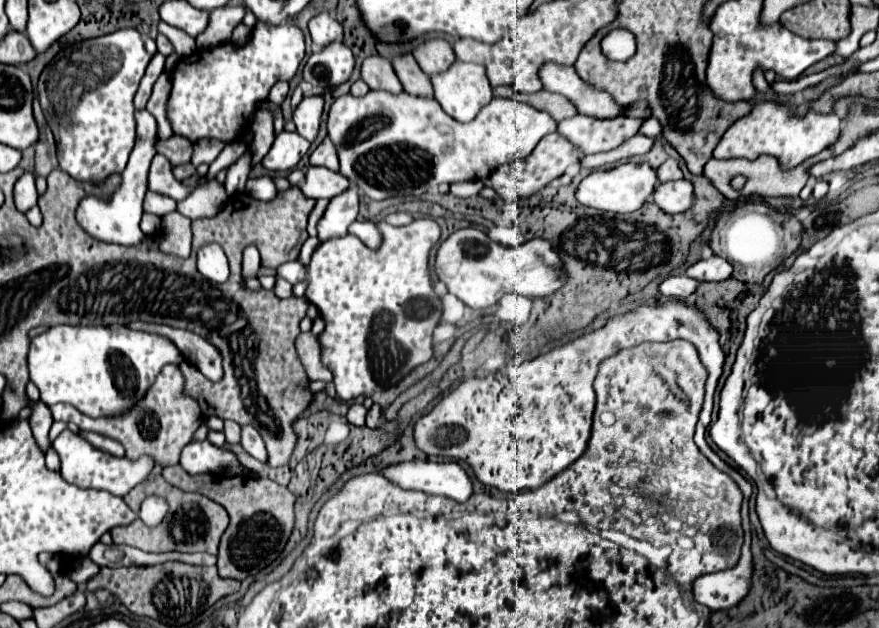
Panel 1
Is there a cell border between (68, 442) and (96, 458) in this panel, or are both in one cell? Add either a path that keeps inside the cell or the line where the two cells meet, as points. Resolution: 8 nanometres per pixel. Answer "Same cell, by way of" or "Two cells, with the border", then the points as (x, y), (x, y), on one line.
Same cell, by way of (82, 454)

